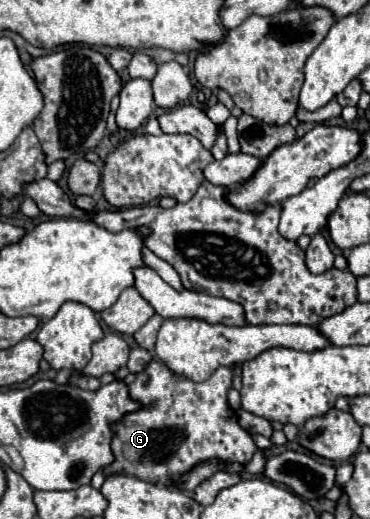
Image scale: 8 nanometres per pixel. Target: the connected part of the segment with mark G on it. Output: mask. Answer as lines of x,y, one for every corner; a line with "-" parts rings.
152,359
144,371
140,371
134,379
134,383
130,383
130,395
140,401
144,407
152,405
150,409
140,409
138,413
130,413
126,415
118,425
114,425
114,441
112,441
112,449
116,455
114,465
108,465
106,469
102,469
104,473
126,473
126,475
136,475
138,479
150,481
150,483
162,483
162,485
170,485
174,479
178,479
182,473
186,473
188,469
192,469
198,461
206,461
206,459
214,459
218,457
220,461
236,461
246,465
254,453
258,451
256,443
252,441
252,437
238,425
236,419
232,419
232,411
228,407
226,401
226,393
228,387
232,385
232,367
220,367
212,373
212,377
204,383
194,383
188,377
180,377
176,373
172,373
162,361

